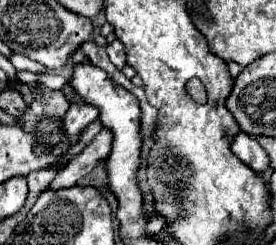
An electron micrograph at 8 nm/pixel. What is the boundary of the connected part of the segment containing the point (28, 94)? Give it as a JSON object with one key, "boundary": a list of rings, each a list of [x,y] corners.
{"boundary":[[[24,84],[20,88],[20,94],[28,104],[28,112],[18,124],[22,124],[22,128],[26,128],[26,132],[32,132],[32,134],[36,134],[38,122],[44,116],[48,116],[50,120],[54,118],[62,120],[66,116],[66,110],[70,108],[68,98],[60,90],[54,92],[42,84]]]}

